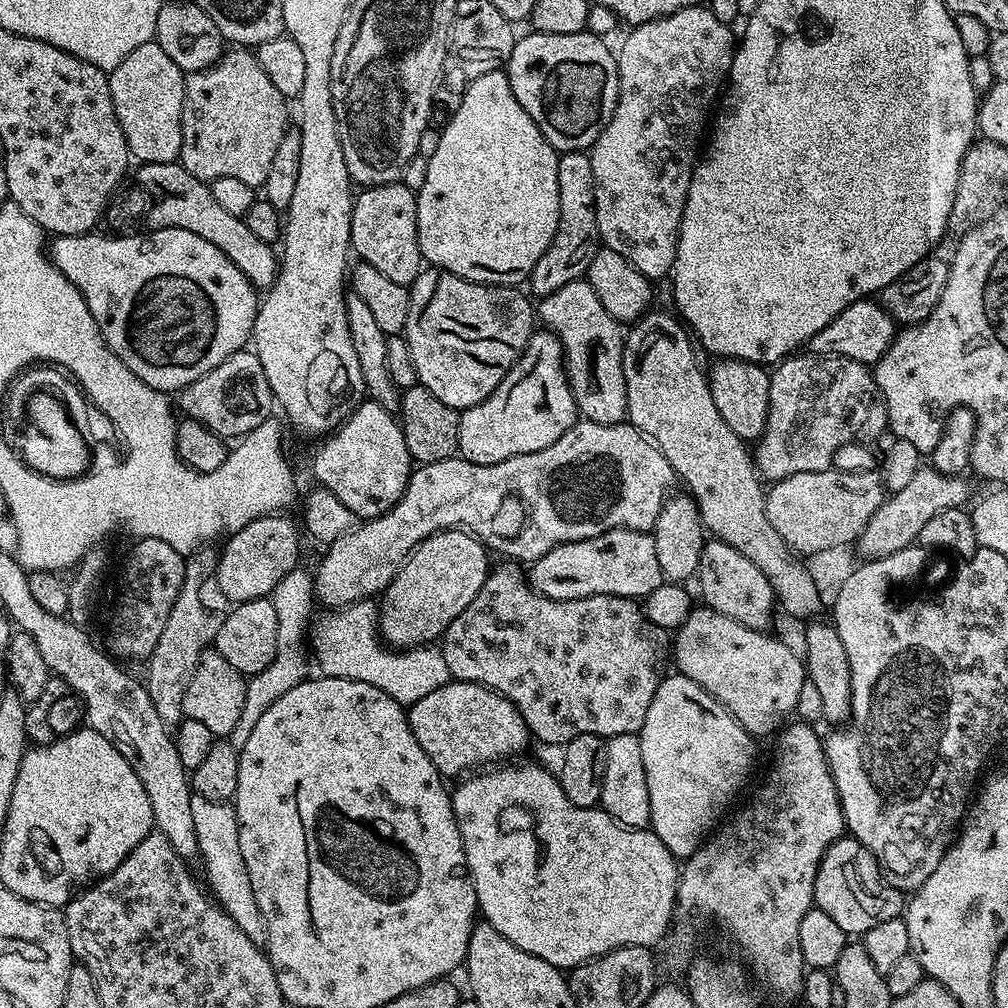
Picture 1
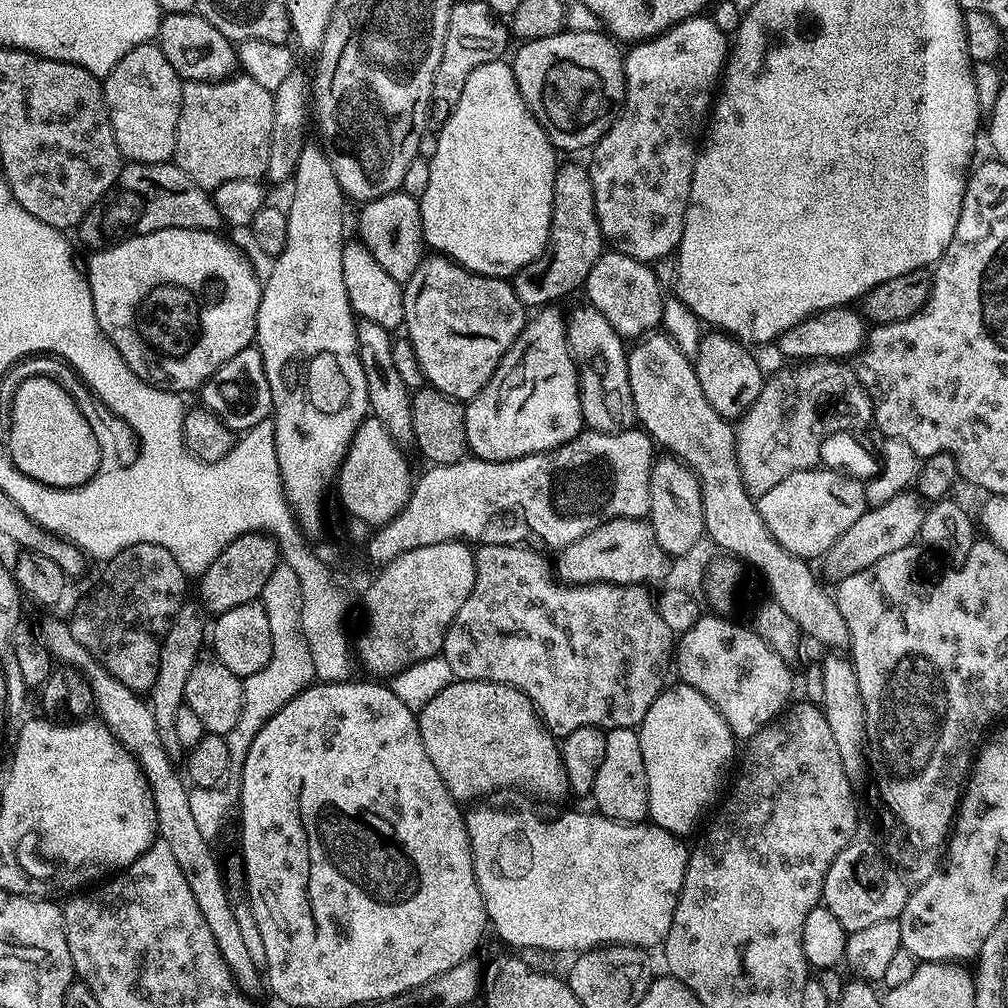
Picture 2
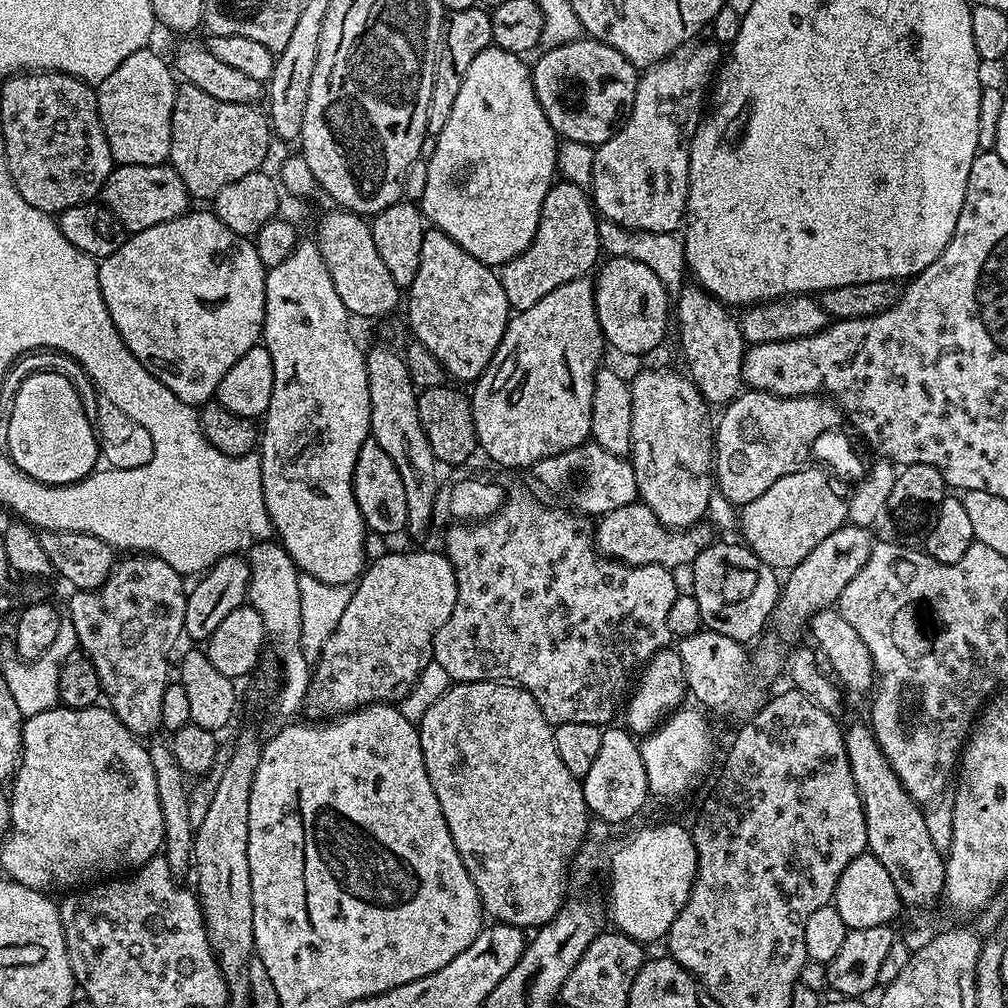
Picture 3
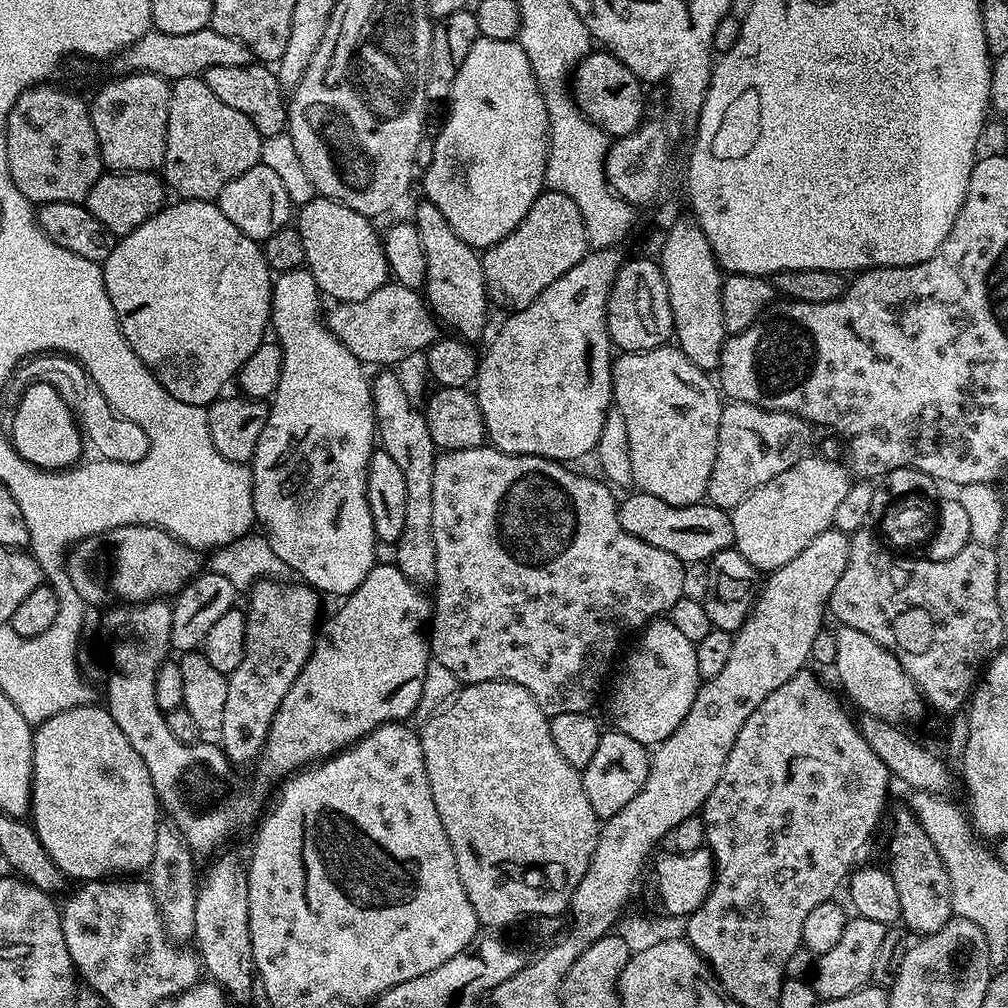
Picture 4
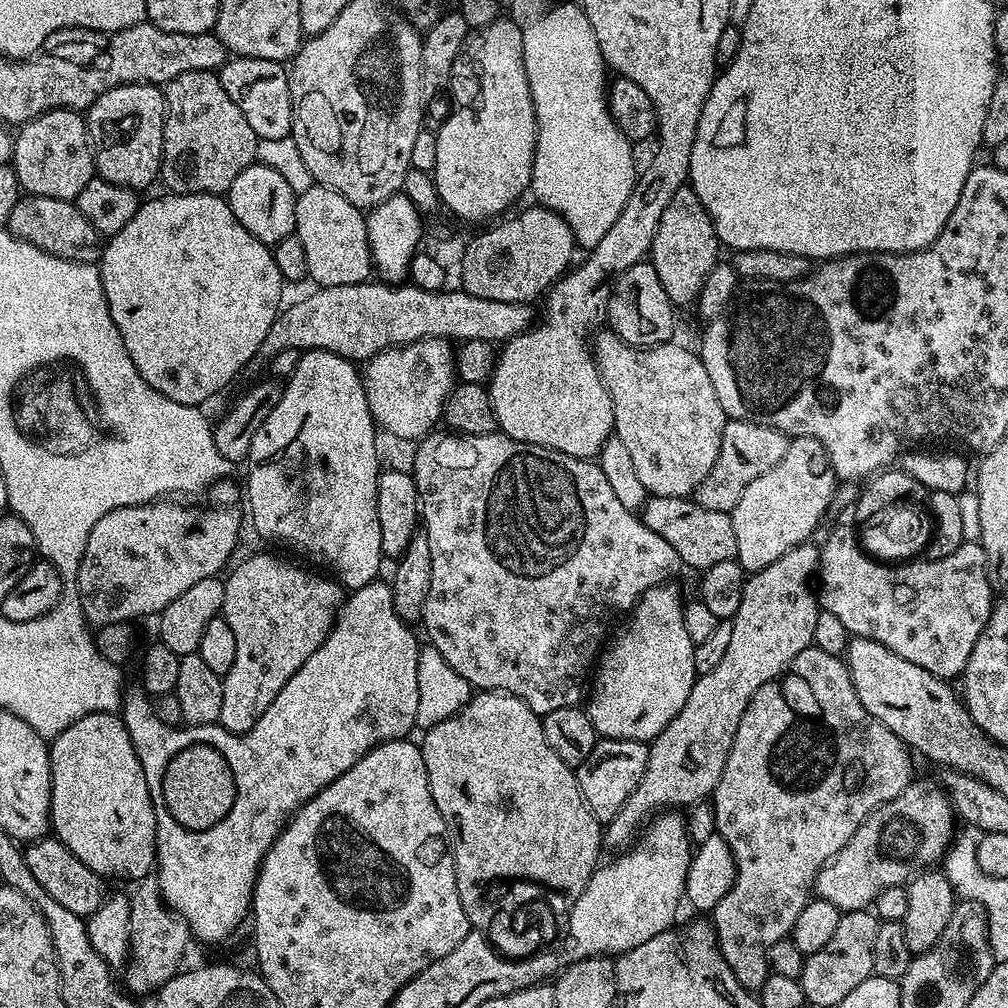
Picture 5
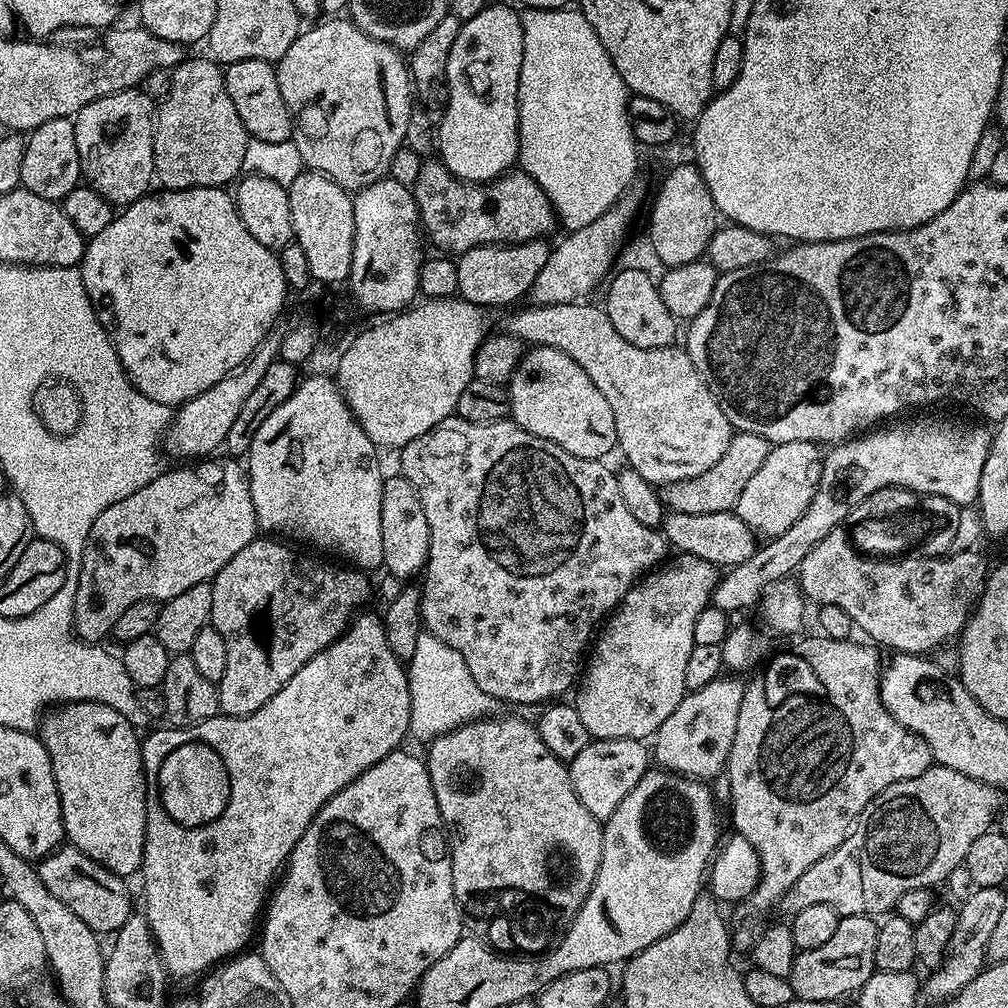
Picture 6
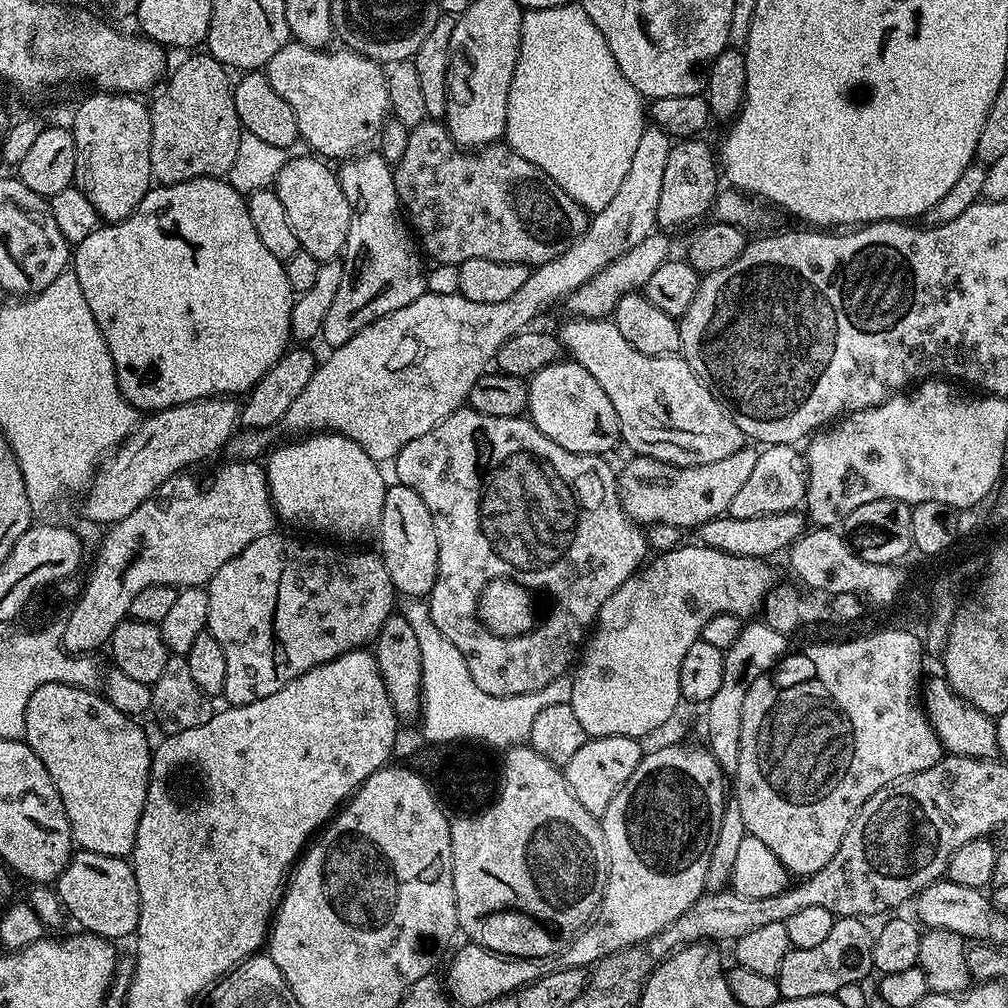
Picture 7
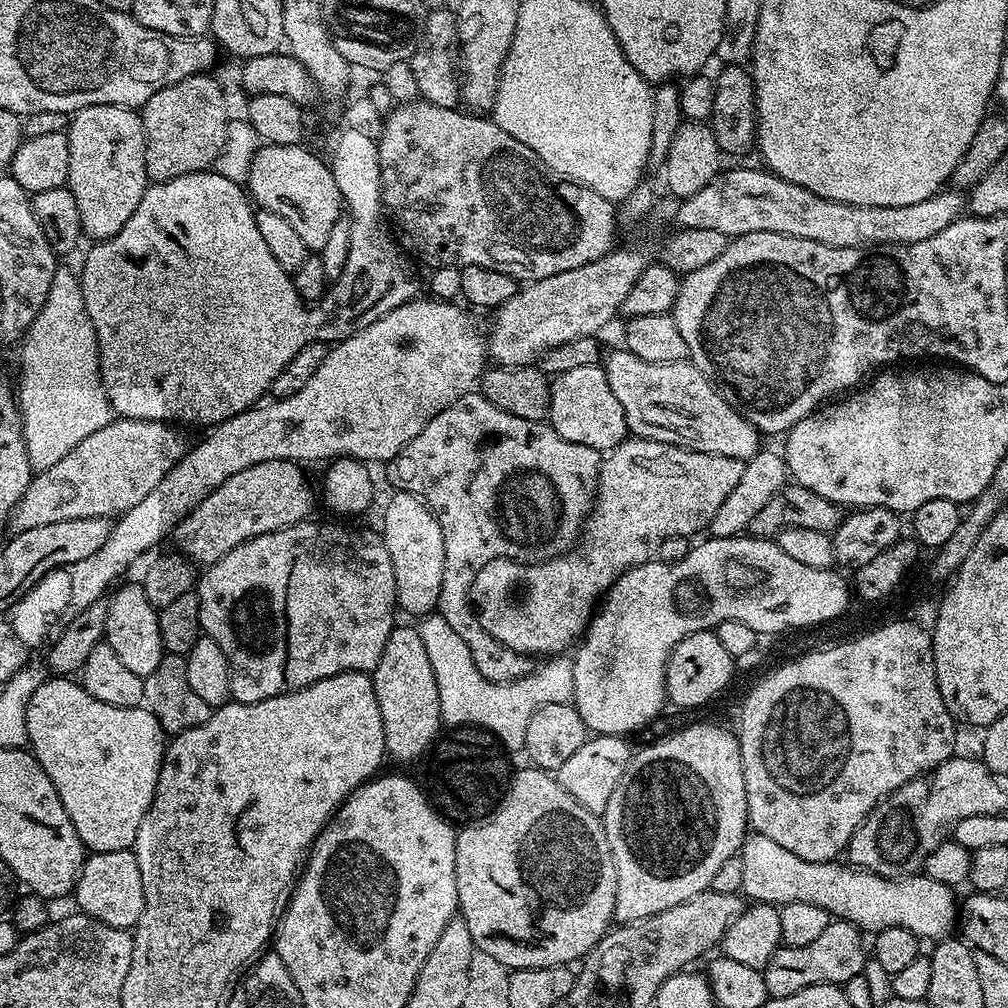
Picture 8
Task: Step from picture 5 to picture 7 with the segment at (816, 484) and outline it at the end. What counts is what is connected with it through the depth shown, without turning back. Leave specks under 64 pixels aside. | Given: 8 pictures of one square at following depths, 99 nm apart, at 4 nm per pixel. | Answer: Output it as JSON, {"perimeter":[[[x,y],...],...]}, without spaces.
{"perimeter":[[[770,444],[758,451],[758,462],[750,478],[734,494],[727,515],[734,518],[758,518],[766,514],[797,511],[808,494],[808,465],[796,444]]]}

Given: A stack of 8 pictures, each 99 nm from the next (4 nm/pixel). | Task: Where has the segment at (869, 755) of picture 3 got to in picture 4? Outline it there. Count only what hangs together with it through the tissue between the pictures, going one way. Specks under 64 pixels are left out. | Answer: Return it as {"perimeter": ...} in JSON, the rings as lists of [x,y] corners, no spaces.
{"perimeter":[[[902,806],[892,816],[892,841],[888,844],[888,856],[892,859],[890,871],[898,890],[903,927],[909,933],[917,932],[915,935],[920,938],[942,930],[942,926],[946,926],[946,922],[954,916],[950,878],[926,831],[907,807]]]}

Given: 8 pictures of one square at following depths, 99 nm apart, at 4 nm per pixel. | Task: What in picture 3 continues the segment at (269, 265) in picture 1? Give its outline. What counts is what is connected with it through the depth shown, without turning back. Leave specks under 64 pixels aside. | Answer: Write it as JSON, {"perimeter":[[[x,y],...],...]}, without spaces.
{"perimeter":[[[168,162],[154,166],[116,164],[112,173],[106,178],[99,199],[104,207],[112,211],[114,218],[122,222],[125,233],[128,234],[150,230],[150,226],[158,226],[158,222],[170,222],[183,216],[190,208],[190,197],[186,186]]]}

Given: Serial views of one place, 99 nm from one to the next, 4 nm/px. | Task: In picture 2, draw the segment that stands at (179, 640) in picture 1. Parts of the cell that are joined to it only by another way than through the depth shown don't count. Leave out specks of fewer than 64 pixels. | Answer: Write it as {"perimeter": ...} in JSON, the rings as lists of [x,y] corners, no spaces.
{"perimeter":[[[188,610],[180,611],[172,621],[170,630],[164,636],[160,646],[160,665],[158,674],[151,692],[147,693],[146,701],[152,709],[154,725],[157,726],[158,742],[161,743],[165,756],[173,762],[181,759],[182,749],[178,742],[178,734],[174,730],[174,717],[184,705],[184,691],[186,678],[190,678],[190,670],[194,670],[198,657],[201,655],[200,647],[206,644],[206,624],[196,616],[191,616]]]}

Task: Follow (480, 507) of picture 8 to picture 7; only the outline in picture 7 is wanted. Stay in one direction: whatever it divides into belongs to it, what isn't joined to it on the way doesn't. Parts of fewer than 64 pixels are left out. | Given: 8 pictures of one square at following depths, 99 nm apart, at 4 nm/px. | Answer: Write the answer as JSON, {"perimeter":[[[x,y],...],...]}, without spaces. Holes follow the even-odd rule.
{"perimeter":[[[470,406],[459,408],[454,414],[438,422],[434,430],[426,430],[426,434],[414,438],[414,442],[406,442],[406,446],[402,446],[402,450],[396,455],[395,479],[401,484],[410,486],[410,490],[414,490],[414,494],[418,494],[422,502],[426,502],[426,510],[430,510],[430,518],[434,518],[434,534],[438,534],[438,578],[426,597],[430,618],[434,618],[434,626],[438,626],[438,630],[442,630],[442,634],[446,634],[446,638],[450,638],[450,642],[458,646],[462,658],[466,658],[466,670],[470,670],[470,678],[474,678],[474,682],[486,694],[495,696],[534,694],[542,690],[542,686],[550,686],[554,678],[565,675],[573,667],[582,645],[587,641],[595,625],[596,616],[602,610],[602,602],[606,602],[606,598],[610,598],[610,594],[614,594],[614,590],[618,590],[618,586],[622,586],[626,578],[635,576],[645,563],[650,552],[647,535],[642,531],[641,525],[625,514],[620,501],[617,473],[614,468],[612,472],[611,466],[604,460],[607,459],[603,455],[587,456],[562,450],[558,442],[550,442],[550,438],[546,438],[542,430],[534,427],[531,419],[518,416],[491,416],[482,414]],[[492,580],[517,580],[529,590],[535,590],[537,593],[549,592],[552,595],[552,616],[546,617],[545,620],[543,617],[536,627],[521,636],[494,634],[480,621],[478,615],[482,590]]]}

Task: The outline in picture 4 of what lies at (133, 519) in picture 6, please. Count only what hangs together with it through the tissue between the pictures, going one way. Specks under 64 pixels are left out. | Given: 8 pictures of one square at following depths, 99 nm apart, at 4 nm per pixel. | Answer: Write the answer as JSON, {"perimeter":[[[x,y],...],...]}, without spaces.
{"perimeter":[[[131,524],[130,526],[118,526],[102,536],[91,536],[80,541],[67,553],[66,567],[70,582],[74,582],[76,595],[84,599],[85,605],[104,604],[103,606],[108,606],[113,602],[143,604],[147,600],[175,597],[176,593],[201,571],[202,560],[200,564],[196,556],[199,556],[197,549],[187,548],[173,538],[169,532],[164,532],[154,526]]]}

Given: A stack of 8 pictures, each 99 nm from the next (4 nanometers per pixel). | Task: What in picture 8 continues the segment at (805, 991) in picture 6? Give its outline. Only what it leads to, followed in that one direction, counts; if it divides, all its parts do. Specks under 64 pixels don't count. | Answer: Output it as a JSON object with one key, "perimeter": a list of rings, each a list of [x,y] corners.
{"perimeter":[[[832,918],[829,919],[826,931],[815,942],[797,948],[781,946],[762,969],[769,997],[774,1000],[786,998],[790,994],[798,994],[798,990],[806,990],[806,986],[819,984],[843,986],[850,979],[861,975],[866,959],[866,940],[864,944],[863,938],[861,929],[849,920]]]}

